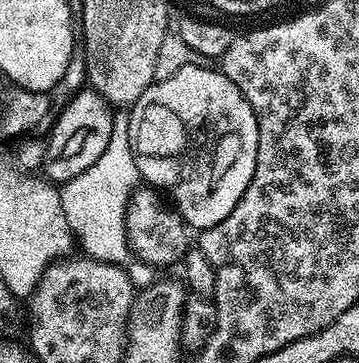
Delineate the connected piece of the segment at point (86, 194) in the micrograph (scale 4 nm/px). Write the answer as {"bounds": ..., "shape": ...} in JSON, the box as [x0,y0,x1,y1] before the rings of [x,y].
{"bounds":[61,110,156,289],"shape":[[[121,110],[114,117],[113,134],[109,134],[109,146],[105,146],[105,154],[101,154],[101,158],[97,158],[97,162],[93,162],[89,170],[62,185],[61,206],[64,207],[65,217],[78,247],[83,247],[90,259],[100,260],[102,264],[115,264],[118,268],[125,269],[131,283],[145,289],[156,283],[156,269],[146,261],[140,260],[127,240],[127,207],[135,189],[140,187],[141,177],[131,149],[128,113]]]}

